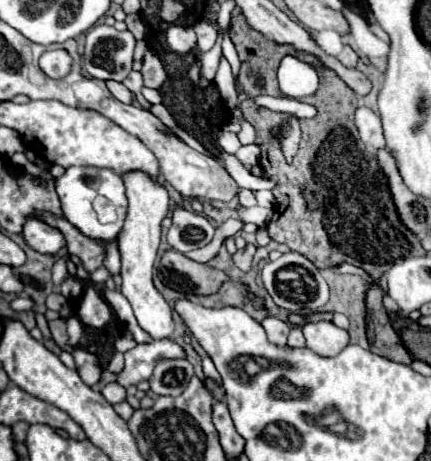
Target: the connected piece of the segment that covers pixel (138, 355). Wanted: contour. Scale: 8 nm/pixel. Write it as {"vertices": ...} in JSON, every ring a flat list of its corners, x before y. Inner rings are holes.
{"vertices":[[171,339,163,341,149,341,139,343,131,351,125,353,125,365,117,373,117,383,123,387,137,385,141,381,147,381,153,373,153,367,161,359,181,359,187,357,183,347]]}

